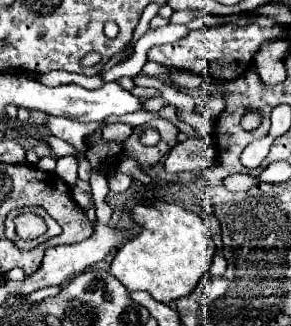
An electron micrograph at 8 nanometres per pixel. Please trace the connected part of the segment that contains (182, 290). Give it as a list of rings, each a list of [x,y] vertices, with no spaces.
[[[171,203],[137,205],[133,219],[137,223],[135,237],[117,249],[111,273],[129,291],[147,291],[159,303],[169,305],[175,299],[187,297],[211,267],[215,255],[215,243],[207,237],[203,221],[195,213]]]

